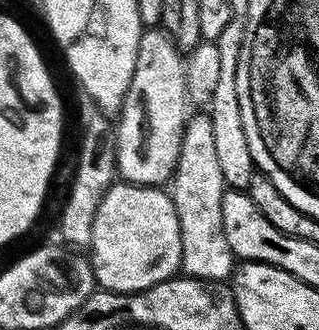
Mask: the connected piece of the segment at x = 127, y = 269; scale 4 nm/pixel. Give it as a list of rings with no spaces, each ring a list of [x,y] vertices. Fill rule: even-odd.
[[[127,183],[113,184],[106,191],[102,203],[98,207],[98,215],[94,215],[94,227],[92,228],[92,243],[90,246],[90,260],[92,262],[92,274],[96,276],[96,284],[99,288],[109,289],[115,293],[137,293],[143,289],[154,287],[166,279],[177,276],[181,272],[180,260],[182,259],[182,231],[178,227],[178,211],[174,207],[171,196],[163,188],[151,185],[129,185]]]

